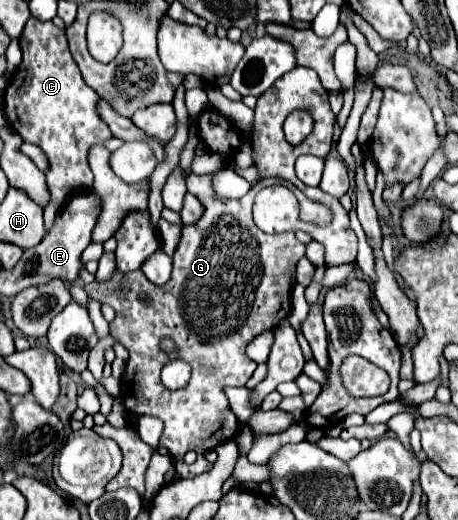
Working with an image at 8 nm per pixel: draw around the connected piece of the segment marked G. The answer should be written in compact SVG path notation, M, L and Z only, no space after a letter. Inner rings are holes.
M189 175L189 191L201 201L203 215L195 225L185 225L181 241L175 249L175 263L173 263L173 275L171 279L157 287L145 277L141 270L131 273L121 273L119 269L113 273L111 281L107 283L89 283L85 285L85 291L89 297L95 297L101 303L109 303L117 317L111 327L111 335L117 343L125 345L129 351L129 359L121 377L121 399L123 405L133 417L141 415L159 415L159 419L165 423L165 433L161 437L161 445L171 451L171 457L175 459L175 467L181 477L195 477L205 471L209 471L213 465L205 459L205 453L215 449L219 443L225 443L227 439L233 439L233 435L239 433L239 421L235 413L231 413L225 387L243 387L253 371L257 369L257 363L247 357L245 349L251 343L253 337L267 329L275 329L279 321L283 321L289 315L291 307L291 289L293 289L293 277L289 271L297 267L297 261L305 255L303 243L295 239L295 233L277 233L267 235L263 233L253 217L251 207L253 199L257 195L255 189L248 191L241 199L213 199L215 191L211 189L211 175ZM139 293L147 293L151 297L151 305L141 305ZM171 337L175 343L173 353L161 351L161 339ZM171 359L183 359L193 367L193 377L187 387L179 391L169 391L161 383L161 369ZM193 449L197 451L199 459L193 465L181 465L183 455Z

